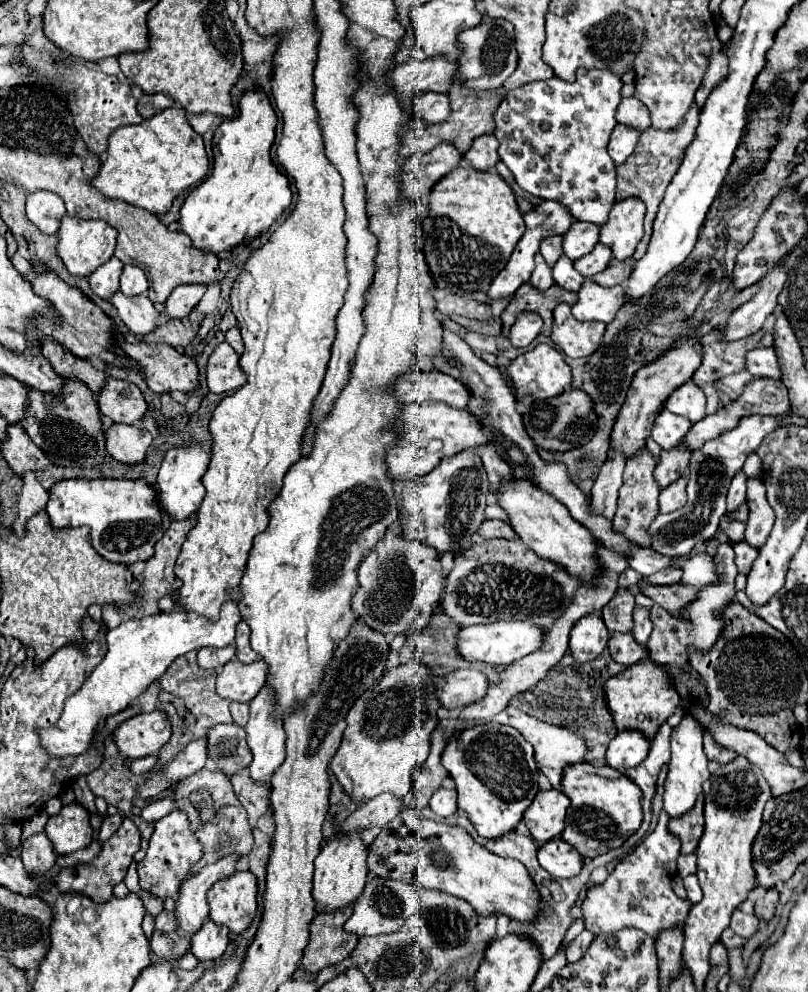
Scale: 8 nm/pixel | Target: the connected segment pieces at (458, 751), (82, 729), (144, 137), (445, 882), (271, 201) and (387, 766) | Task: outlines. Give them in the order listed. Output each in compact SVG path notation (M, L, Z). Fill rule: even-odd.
M496 721L480 723L452 737L442 751L442 765L456 783L454 789L436 789L430 809L440 817L450 817L458 809L474 823L482 837L500 837L512 831L538 793L538 767L532 745L510 725ZM458 793L458 807L456 807Z
M224 603L216 623L210 623L202 615L174 609L170 613L146 615L140 619L122 621L116 629L108 631L108 653L102 663L90 673L86 683L66 699L64 711L54 727L36 729L42 747L50 757L82 755L88 751L94 731L100 719L124 711L140 693L144 693L154 681L158 681L170 663L188 651L202 647L228 647L234 645L234 629L240 621L236 603Z
M172 107L164 109L162 113L154 115L148 121L142 121L140 125L126 125L114 131L114 135L110 135L108 139L106 159L102 161L98 175L90 183L110 199L122 199L154 215L164 215L180 193L202 181L206 175L208 175L208 155L202 137L188 125L186 113L180 107Z
M414 807L402 811L382 827L380 835L368 847L368 871L376 877L418 883L422 889L440 889L466 899L480 915L494 915L502 909L510 919L534 919L540 907L540 895L526 867L508 857L498 857L478 845L470 833L444 821L426 819Z
M260 89L244 91L238 101L238 111L238 117L226 119L216 129L212 151L218 151L218 157L214 157L212 173L188 193L180 209L180 231L192 239L194 247L216 255L240 245L244 239L260 235L292 203L290 179L270 157L276 113L266 93Z
M418 661L386 671L380 683L366 691L348 711L342 745L330 761L344 793L364 803L380 793L402 797L412 789L412 775L430 753L430 733L434 731L440 703L434 693L434 679L430 679Z

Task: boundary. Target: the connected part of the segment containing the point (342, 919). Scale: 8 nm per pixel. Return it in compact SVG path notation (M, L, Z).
M352 905L336 913L318 913L310 923L310 943L304 949L302 967L310 975L324 967L344 961L358 943L358 937L344 931L346 919L352 915Z

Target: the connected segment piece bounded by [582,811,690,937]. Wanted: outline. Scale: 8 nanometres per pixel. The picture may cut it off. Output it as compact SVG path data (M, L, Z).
M662 811L656 829L632 851L628 853L608 875L608 879L596 887L592 887L582 905L582 913L586 919L586 929L594 935L620 931L624 927L642 929L650 937L658 937L662 929L670 929L674 925L682 927L690 903L680 899L672 891L670 879L676 875L676 859L680 855L680 843L666 831L668 815Z

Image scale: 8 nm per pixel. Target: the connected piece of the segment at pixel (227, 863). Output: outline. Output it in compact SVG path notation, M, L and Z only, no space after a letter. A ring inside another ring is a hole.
M228 855L212 865L202 867L196 875L188 877L180 891L178 891L178 899L176 899L176 907L174 907L174 915L178 921L178 933L190 937L194 935L204 919L208 917L208 903L206 903L206 891L220 879L230 877L236 869L234 863L238 861L238 855Z

